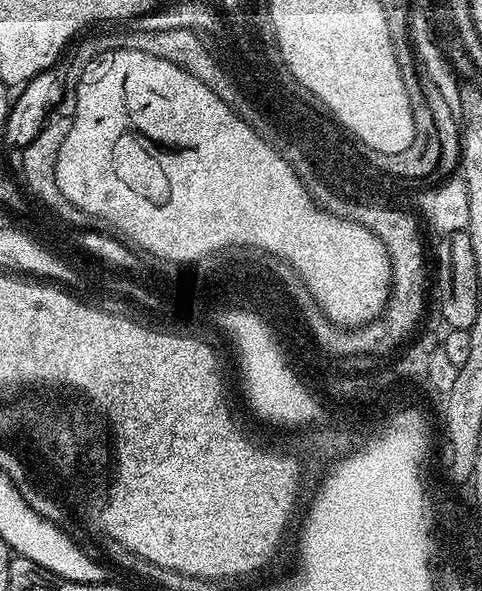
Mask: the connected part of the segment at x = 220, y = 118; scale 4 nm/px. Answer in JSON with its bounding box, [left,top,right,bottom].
[56,48,392,327]

